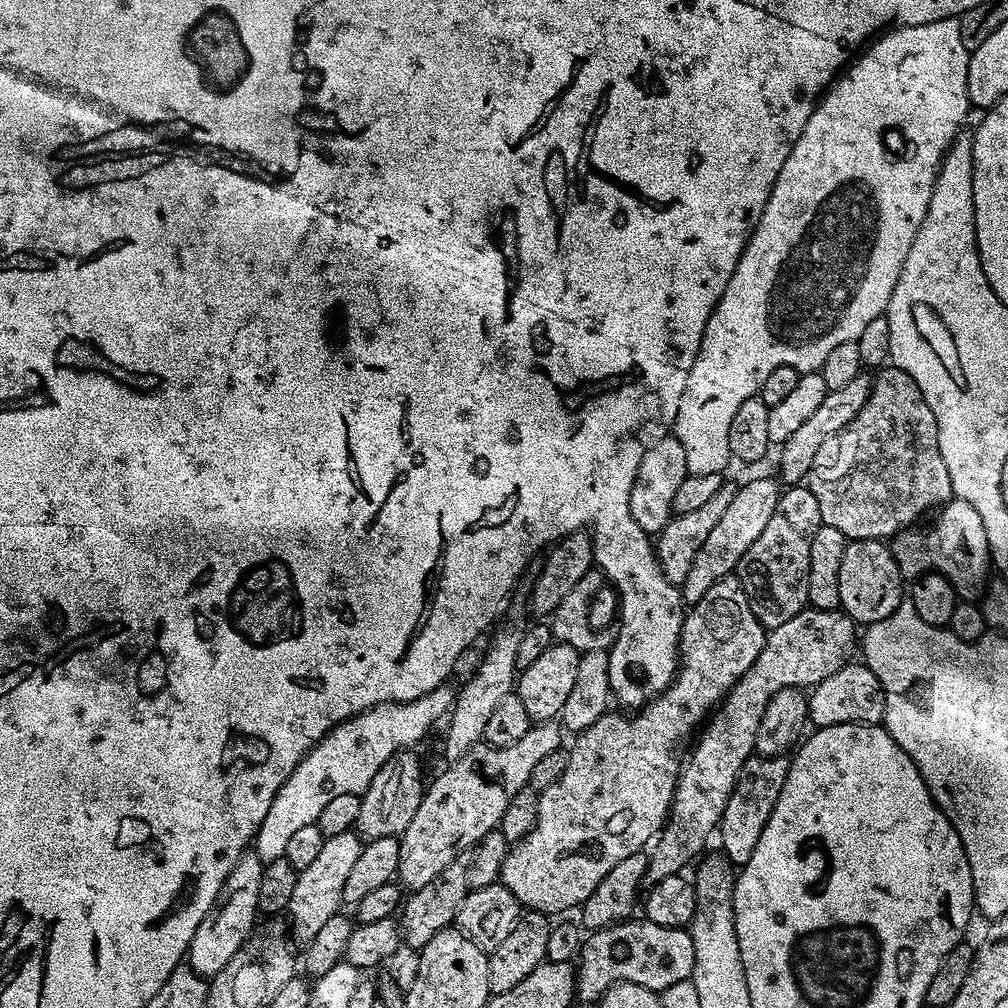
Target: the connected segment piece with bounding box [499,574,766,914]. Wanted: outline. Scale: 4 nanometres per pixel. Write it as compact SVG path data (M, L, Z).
M739 575L724 576L706 590L706 598L687 609L680 631L676 679L663 694L628 715L632 717L609 711L598 718L594 726L575 737L576 745L568 752L562 778L540 793L534 826L509 847L502 862L499 883L508 887L521 906L533 912L553 914L564 912L575 904L576 907L583 905L584 900L594 894L594 886L598 886L622 858L630 858L630 854L641 851L663 829L682 771L682 760L676 757L680 743L709 719L710 713L731 692L742 674L754 666L754 658L762 654L765 635L766 630L754 614Z

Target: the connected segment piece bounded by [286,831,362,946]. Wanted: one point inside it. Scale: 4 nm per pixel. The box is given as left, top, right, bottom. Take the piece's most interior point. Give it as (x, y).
(317, 896)

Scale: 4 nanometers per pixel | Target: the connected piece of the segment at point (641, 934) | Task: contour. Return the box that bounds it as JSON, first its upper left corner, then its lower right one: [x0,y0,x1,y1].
[576,918,690,1001]

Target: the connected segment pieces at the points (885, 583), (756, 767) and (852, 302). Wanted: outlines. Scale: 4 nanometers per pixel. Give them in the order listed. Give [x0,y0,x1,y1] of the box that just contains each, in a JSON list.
[[838,540,906,626],[718,754,788,866],[674,18,970,476]]

